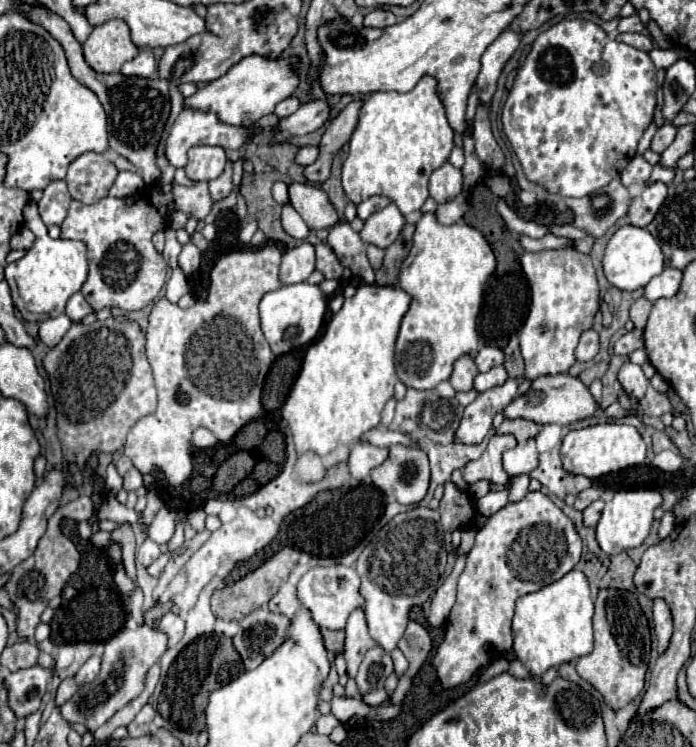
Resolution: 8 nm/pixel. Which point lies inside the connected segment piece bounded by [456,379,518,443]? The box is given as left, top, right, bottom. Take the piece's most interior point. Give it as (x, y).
(478, 416)

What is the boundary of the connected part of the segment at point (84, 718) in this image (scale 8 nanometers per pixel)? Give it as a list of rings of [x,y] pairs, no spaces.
[[[142,625],[136,629],[122,629],[120,633],[116,633],[106,643],[100,675],[92,683],[82,685],[64,705],[60,705],[60,713],[66,719],[66,723],[68,725],[82,723],[90,731],[96,731],[118,709],[122,709],[126,703],[130,703],[134,697],[142,693],[148,669],[158,661],[158,657],[162,657],[164,651],[166,651],[166,635],[160,629]]]

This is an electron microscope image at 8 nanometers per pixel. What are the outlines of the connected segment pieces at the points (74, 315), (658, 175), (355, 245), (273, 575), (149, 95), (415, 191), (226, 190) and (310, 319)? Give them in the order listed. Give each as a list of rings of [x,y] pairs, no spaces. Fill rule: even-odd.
[[[76,293],[76,295],[72,295],[68,299],[68,303],[66,303],[66,315],[70,317],[70,321],[74,321],[74,323],[82,321],[88,313],[92,313],[92,309],[86,303],[86,299],[82,297],[82,293]]]
[[[656,165],[654,167],[654,175],[650,177],[650,183],[654,183],[654,181],[662,181],[662,183],[672,183],[672,179],[674,179],[674,169],[664,169],[662,165]]]
[[[340,223],[334,229],[330,229],[328,245],[342,263],[342,267],[348,267],[354,275],[362,277],[368,285],[374,283],[374,269],[370,267],[366,257],[366,243],[348,223]]]
[[[292,547],[280,549],[272,559],[262,563],[256,571],[248,573],[246,577],[242,577],[240,581],[236,581],[230,587],[224,587],[222,591],[216,591],[212,595],[212,613],[218,619],[224,619],[224,621],[234,621],[234,619],[242,621],[242,617],[246,617],[246,613],[250,613],[250,609],[258,609],[272,599],[272,595],[280,589],[280,583],[284,583],[288,579],[288,573],[298,563],[298,559],[300,559],[298,549],[292,549]]]
[[[22,3],[22,9],[28,13],[28,19],[42,25],[66,51],[68,65],[72,69],[72,75],[88,87],[92,93],[96,93],[98,101],[102,103],[106,115],[108,115],[108,139],[110,149],[114,149],[118,155],[126,157],[132,165],[136,165],[142,171],[142,179],[146,185],[152,185],[160,179],[160,169],[156,165],[156,149],[164,133],[164,125],[170,115],[170,95],[168,95],[168,81],[162,81],[160,77],[154,79],[140,79],[140,77],[122,77],[120,73],[96,73],[82,55],[82,45],[76,41],[76,37],[70,33],[70,25],[62,21],[56,13],[42,7],[32,7]]]
[[[428,75],[422,77],[416,83],[416,87],[404,95],[394,93],[394,91],[372,93],[362,103],[358,125],[348,143],[350,145],[348,157],[342,165],[342,187],[348,195],[348,199],[358,205],[360,201],[364,201],[372,195],[382,195],[382,197],[388,197],[390,201],[394,201],[404,215],[420,211],[420,207],[428,199],[426,181],[434,169],[442,167],[448,161],[450,151],[454,147],[452,137],[454,137],[454,131],[448,125],[446,113],[442,109],[442,101],[438,101],[434,77],[428,77]]]
[[[232,163],[226,165],[222,177],[210,181],[208,185],[210,185],[210,195],[212,195],[212,201],[214,203],[226,199],[232,193]]]
[[[296,283],[296,285],[284,285],[272,293],[266,293],[260,301],[260,321],[264,337],[270,343],[270,349],[274,355],[286,355],[296,347],[312,343],[324,323],[326,315],[326,299],[318,285],[310,283]]]

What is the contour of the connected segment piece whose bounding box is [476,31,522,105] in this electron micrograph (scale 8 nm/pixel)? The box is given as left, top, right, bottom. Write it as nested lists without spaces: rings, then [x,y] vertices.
[[[502,31],[500,37],[484,51],[480,63],[480,73],[476,79],[476,89],[478,89],[478,101],[480,105],[488,105],[494,91],[496,91],[496,81],[502,73],[504,63],[512,57],[512,53],[518,49],[520,43],[520,33],[514,31]]]

